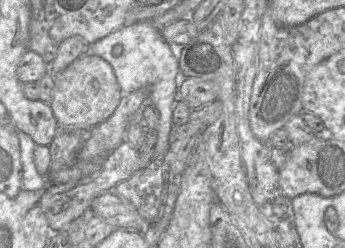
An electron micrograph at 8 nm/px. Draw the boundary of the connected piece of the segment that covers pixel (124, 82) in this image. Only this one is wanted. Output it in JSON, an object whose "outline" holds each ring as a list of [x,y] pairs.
{"outline":[[[152,22],[134,23],[110,33],[88,48],[88,54],[101,57],[112,66],[122,95],[148,89],[148,103],[155,106],[160,118],[154,158],[163,158],[170,146],[173,107],[178,101],[176,76],[180,72],[178,58],[160,29]]]}

